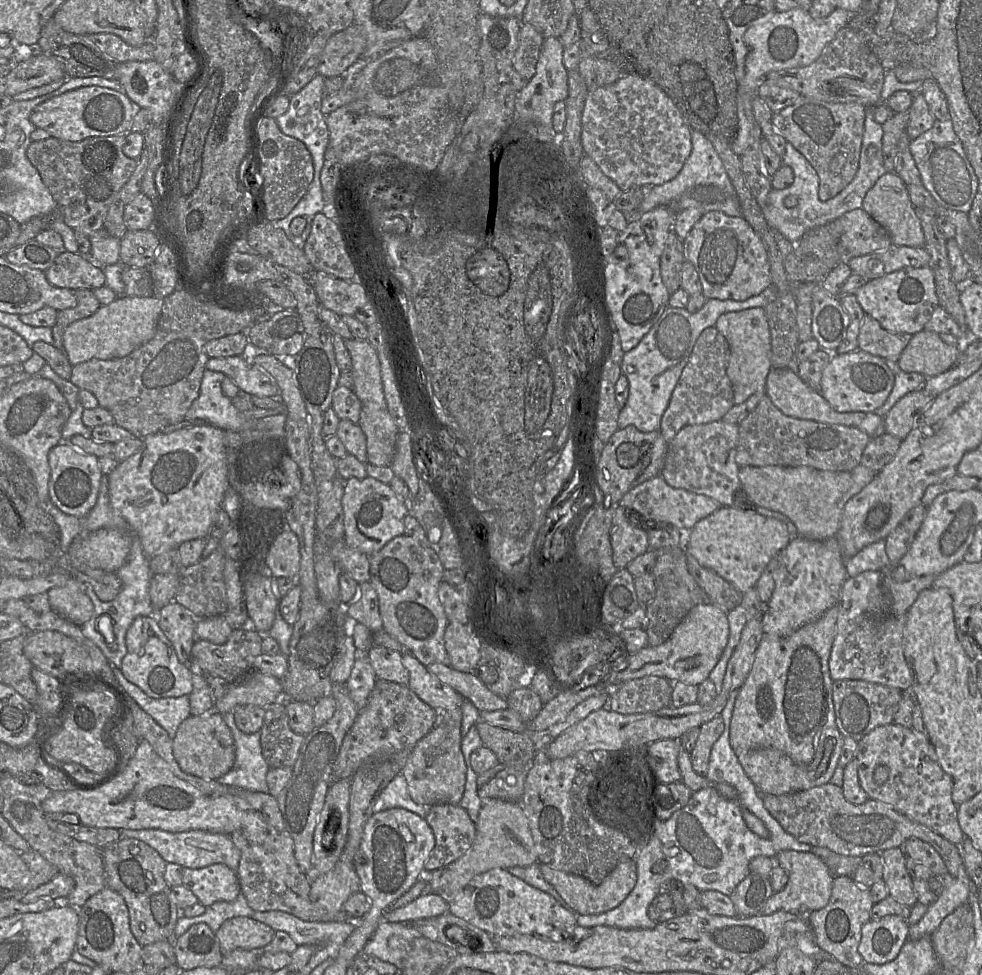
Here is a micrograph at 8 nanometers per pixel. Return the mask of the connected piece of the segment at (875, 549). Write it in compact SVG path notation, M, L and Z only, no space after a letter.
M885 540L867 545L856 555L845 559L847 576L854 578L866 571L884 571L890 566L885 551Z

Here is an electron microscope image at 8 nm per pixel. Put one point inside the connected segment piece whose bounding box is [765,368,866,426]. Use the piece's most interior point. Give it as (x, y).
(787, 391)

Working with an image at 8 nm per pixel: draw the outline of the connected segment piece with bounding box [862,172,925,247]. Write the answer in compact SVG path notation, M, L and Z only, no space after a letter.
M886 172L877 180L865 195L862 208L887 230L892 244L924 247L925 236L917 209L911 203L906 184L895 172Z

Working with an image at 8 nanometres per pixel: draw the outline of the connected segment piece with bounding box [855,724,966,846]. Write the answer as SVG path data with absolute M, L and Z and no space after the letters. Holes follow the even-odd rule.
M896 724L878 726L857 743L855 758L858 761L859 784L869 799L884 803L956 846L963 843L966 837L958 823L957 806L952 800L952 779L941 768L927 732L924 734ZM878 766L886 766L889 771L888 779L882 785L877 785L873 780L873 773Z

